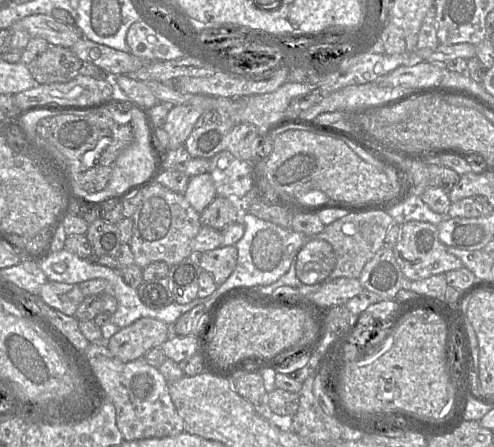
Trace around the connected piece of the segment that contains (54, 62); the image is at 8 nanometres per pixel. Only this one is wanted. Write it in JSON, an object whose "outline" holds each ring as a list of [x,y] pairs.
{"outline":[[[50,45],[27,66],[39,84],[64,83],[76,77],[83,65],[70,48]]]}

